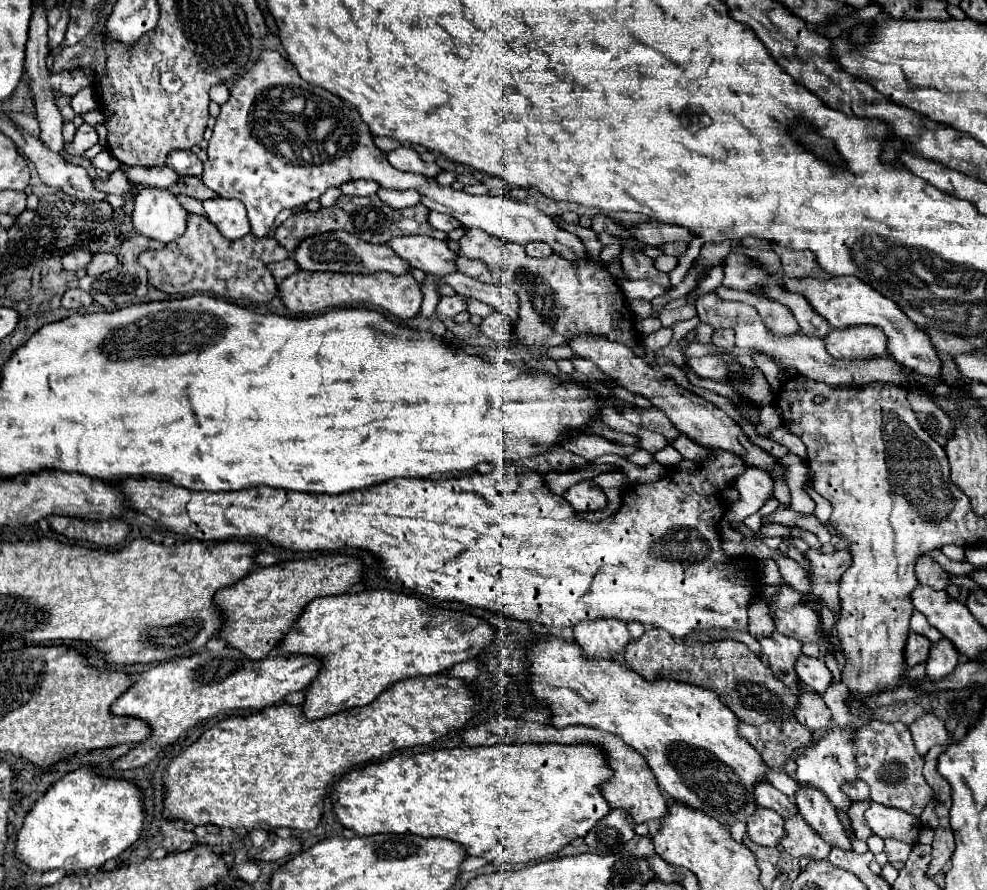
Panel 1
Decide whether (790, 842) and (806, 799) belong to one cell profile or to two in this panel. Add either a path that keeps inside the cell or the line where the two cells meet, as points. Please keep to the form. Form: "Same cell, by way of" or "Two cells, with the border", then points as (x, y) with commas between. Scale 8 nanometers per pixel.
Two cells, with the border (798, 812), (805, 818), (806, 824), (811, 825), (814, 832), (817, 832), (818, 836), (821, 836), (822, 840), (827, 841), (832, 847)

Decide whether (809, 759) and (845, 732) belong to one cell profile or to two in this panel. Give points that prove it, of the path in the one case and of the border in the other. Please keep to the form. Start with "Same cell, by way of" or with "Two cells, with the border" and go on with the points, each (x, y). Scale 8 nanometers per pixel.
Same cell, by way of (830, 746)

